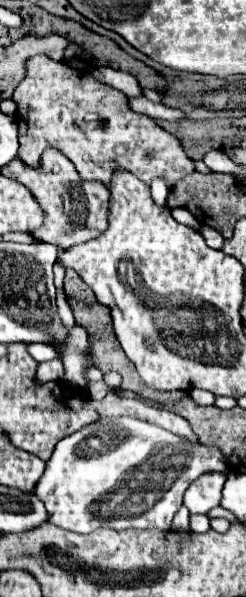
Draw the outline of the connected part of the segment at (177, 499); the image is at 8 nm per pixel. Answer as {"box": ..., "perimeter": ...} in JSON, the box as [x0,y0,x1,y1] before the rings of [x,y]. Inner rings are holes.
{"box":[35,418,229,534],"perimeter":[[[99,418],[97,422],[83,426],[79,432],[63,438],[55,446],[47,468],[35,486],[35,494],[45,504],[51,516],[49,522],[65,530],[81,534],[89,534],[97,528],[169,530],[175,512],[183,504],[183,492],[191,486],[191,482],[207,472],[229,472],[229,462],[223,450],[217,450],[213,444],[207,446],[197,442],[185,442],[185,438],[169,434],[167,430],[139,418]]]}

